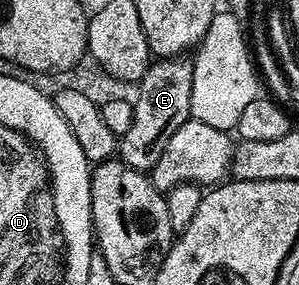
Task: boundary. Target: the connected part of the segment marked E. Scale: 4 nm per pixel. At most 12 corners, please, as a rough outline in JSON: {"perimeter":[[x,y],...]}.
{"perimeter":[[158,58],[137,81],[116,149],[149,173],[191,119],[193,63]]}

